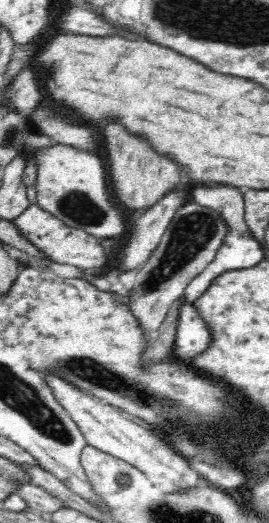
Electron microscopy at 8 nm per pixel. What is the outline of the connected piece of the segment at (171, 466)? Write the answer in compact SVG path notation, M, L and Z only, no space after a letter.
M46 375L45 378L58 402L68 411L80 432L86 437L87 444L135 466L164 492L185 489L200 482L200 478L186 466L183 458L177 456L161 438L155 438L151 430L146 430L146 426L132 422L123 417L116 407L105 404L94 396L86 396L81 390L54 375Z

